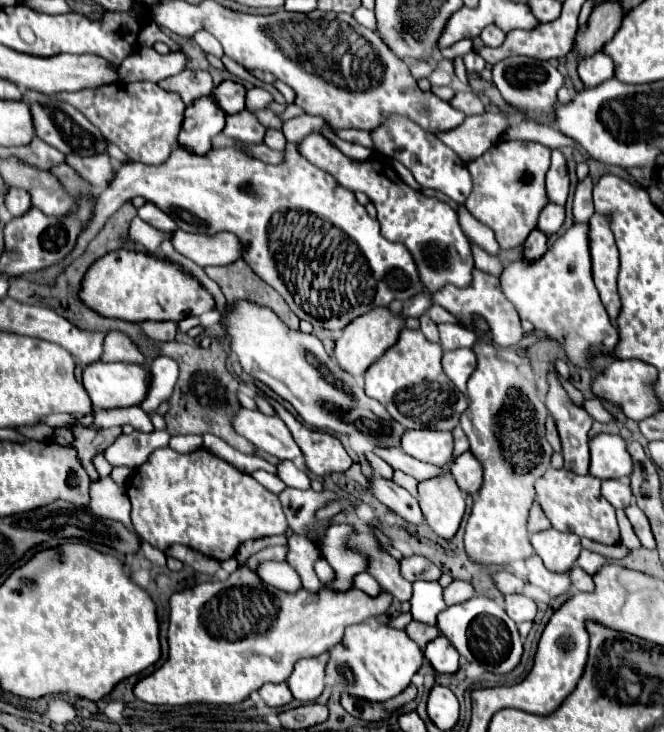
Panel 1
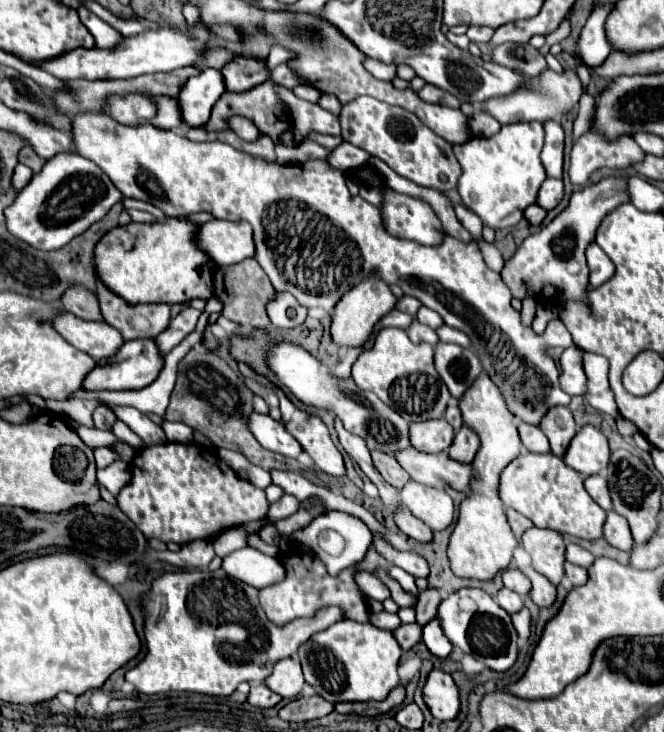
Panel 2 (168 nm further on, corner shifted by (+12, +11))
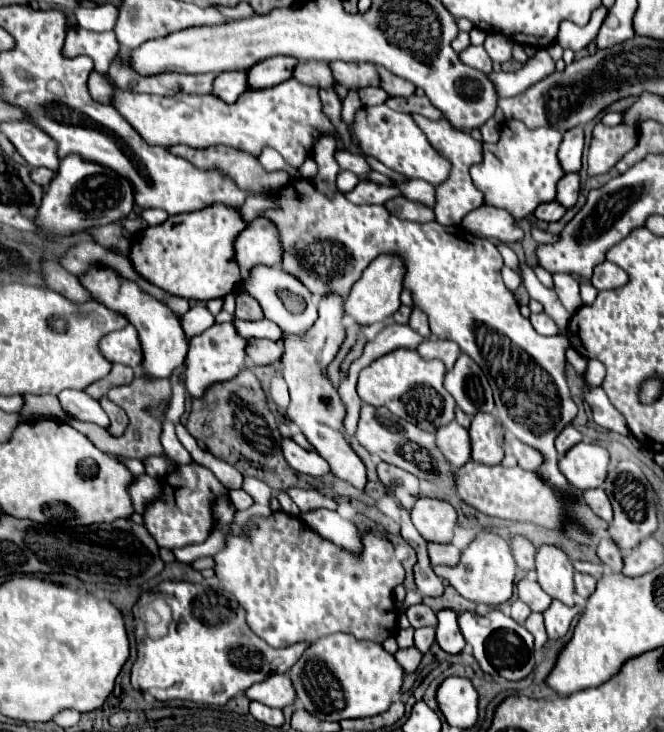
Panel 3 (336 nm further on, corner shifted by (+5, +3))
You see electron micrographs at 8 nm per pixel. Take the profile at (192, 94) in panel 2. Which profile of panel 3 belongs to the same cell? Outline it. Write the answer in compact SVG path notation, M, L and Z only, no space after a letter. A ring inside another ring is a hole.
M221 72L213 80L213 96L217 96L221 102L231 104L247 90L247 78L243 72Z

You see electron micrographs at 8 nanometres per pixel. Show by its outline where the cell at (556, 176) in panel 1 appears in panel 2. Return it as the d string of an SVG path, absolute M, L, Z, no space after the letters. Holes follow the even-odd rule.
M546 120L544 130L546 130L546 142L542 148L542 164L546 168L546 174L556 178L562 176L564 166L564 130L556 120Z

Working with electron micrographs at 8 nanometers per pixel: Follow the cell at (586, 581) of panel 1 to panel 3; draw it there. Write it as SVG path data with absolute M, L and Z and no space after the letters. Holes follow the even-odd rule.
M575 572L575 592L583 598L589 598L595 590L595 584L597 580L589 574L581 574L581 572Z

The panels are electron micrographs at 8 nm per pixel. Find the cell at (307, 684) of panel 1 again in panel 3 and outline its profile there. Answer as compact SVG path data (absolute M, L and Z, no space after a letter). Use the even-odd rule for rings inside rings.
M273 674L265 682L251 686L245 694L251 700L259 700L271 708L285 708L295 700L295 686L289 674Z

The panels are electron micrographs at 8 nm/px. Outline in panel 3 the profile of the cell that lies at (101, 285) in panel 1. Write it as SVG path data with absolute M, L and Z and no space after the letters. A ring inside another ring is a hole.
M221 204L195 214L171 216L167 222L149 226L139 234L139 240L129 248L129 260L137 274L173 296L197 302L225 298L243 280L233 256L235 236L243 228L245 222L239 218L237 210L223 208Z

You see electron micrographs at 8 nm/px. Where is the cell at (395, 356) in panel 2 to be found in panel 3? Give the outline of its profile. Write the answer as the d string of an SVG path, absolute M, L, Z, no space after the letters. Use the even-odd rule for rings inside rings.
M397 348L359 372L357 392L363 402L385 406L395 416L415 424L421 430L435 432L455 418L455 400L443 388L445 364L439 360L423 360L415 350Z

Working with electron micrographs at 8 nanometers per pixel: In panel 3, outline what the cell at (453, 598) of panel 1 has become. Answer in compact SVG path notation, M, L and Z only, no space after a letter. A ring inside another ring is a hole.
M425 626L425 628L415 630L415 646L421 652L427 652L433 642L435 642L435 628L433 626Z

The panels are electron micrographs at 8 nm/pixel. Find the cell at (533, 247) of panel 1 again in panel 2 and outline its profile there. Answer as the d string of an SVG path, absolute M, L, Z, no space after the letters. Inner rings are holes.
M532 204L532 206L528 206L528 208L526 208L524 216L526 216L526 220L528 220L530 224L538 226L538 224L544 220L544 216L546 216L546 210L544 210L544 208L540 208L538 204Z

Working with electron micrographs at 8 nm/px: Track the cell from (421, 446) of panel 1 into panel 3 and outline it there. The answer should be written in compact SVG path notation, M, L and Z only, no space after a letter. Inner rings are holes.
M455 420L447 426L441 426L435 436L437 436L437 440L435 440L437 448L447 458L447 462L453 464L455 468L463 466L471 458L469 434Z

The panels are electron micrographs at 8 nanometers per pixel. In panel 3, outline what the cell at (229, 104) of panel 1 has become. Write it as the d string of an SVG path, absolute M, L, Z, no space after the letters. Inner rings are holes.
M273 56L271 60L261 60L259 64L247 68L247 84L251 90L263 90L281 84L283 80L291 78L295 64L297 60L291 60L291 56Z

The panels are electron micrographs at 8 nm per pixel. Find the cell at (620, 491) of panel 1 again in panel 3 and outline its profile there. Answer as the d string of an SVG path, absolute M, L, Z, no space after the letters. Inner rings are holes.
M603 488L587 490L587 492L583 492L583 496L585 496L585 500L595 508L597 516L601 516L601 518L607 520L607 522L613 520L613 508L611 508L611 502L609 502L609 498L607 498L607 494L605 494Z

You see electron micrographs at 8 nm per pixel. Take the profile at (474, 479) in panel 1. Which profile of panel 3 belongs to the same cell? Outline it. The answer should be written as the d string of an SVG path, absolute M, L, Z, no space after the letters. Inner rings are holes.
M485 412L475 414L471 428L471 458L479 464L501 464L505 450L505 430L503 426Z

